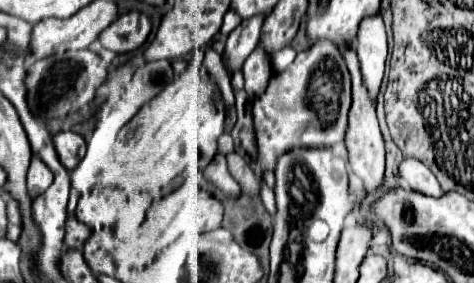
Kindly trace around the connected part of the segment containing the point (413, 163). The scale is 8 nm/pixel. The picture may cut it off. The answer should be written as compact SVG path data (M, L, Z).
M405 158L399 166L401 172L401 186L425 196L433 196L433 198L441 198L443 190L437 182L437 178L433 176L433 172L419 160L415 158Z

